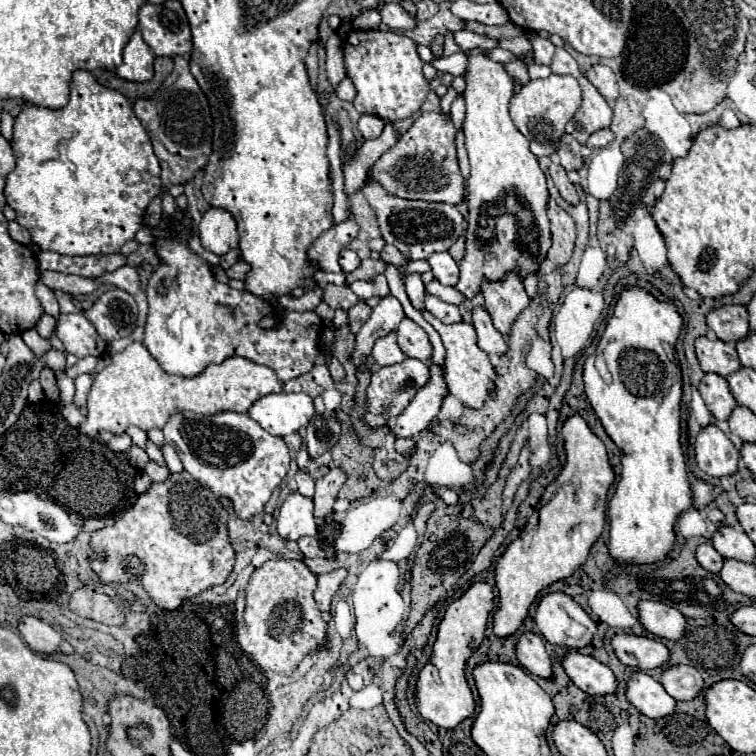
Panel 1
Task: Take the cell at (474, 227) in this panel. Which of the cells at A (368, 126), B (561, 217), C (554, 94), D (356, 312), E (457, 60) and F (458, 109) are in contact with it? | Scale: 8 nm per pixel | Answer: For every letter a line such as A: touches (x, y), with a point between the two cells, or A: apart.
A: apart
B: touches (549, 227)
C: touches (519, 129)
D: apart
E: touches (466, 63)
F: touches (465, 110)

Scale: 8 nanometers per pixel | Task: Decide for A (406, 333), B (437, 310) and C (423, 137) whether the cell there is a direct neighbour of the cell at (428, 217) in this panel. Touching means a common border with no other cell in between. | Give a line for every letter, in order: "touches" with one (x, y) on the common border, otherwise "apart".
A: apart
B: apart
C: touches (408, 199)

